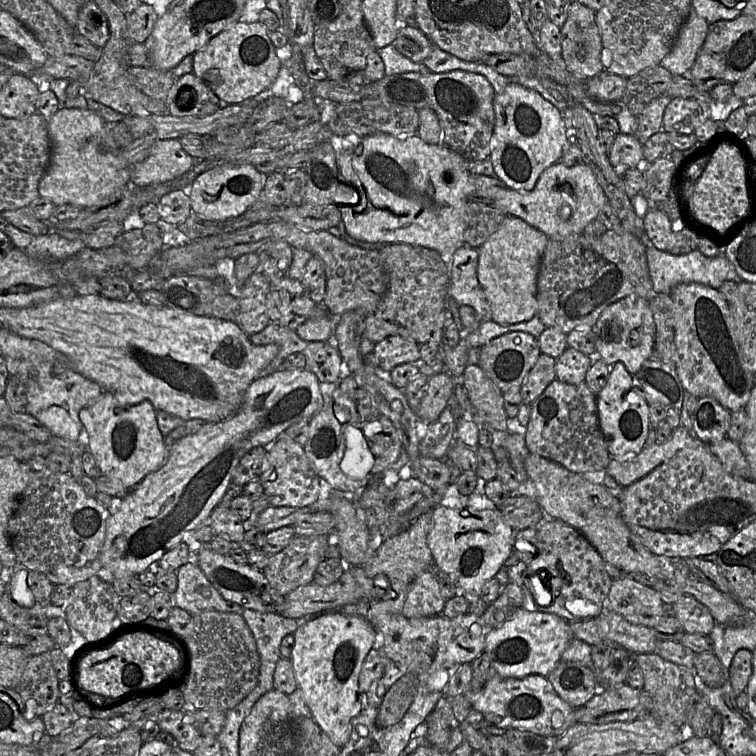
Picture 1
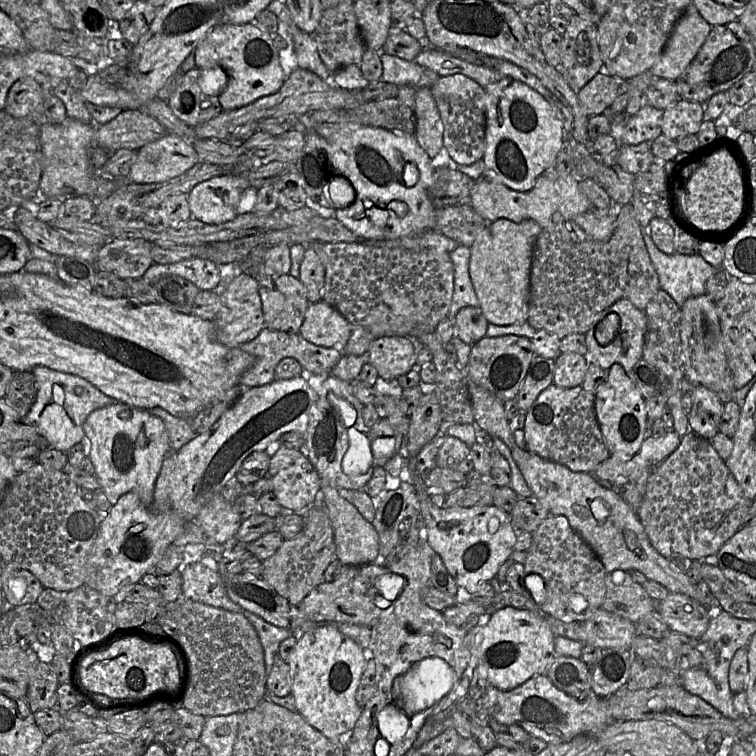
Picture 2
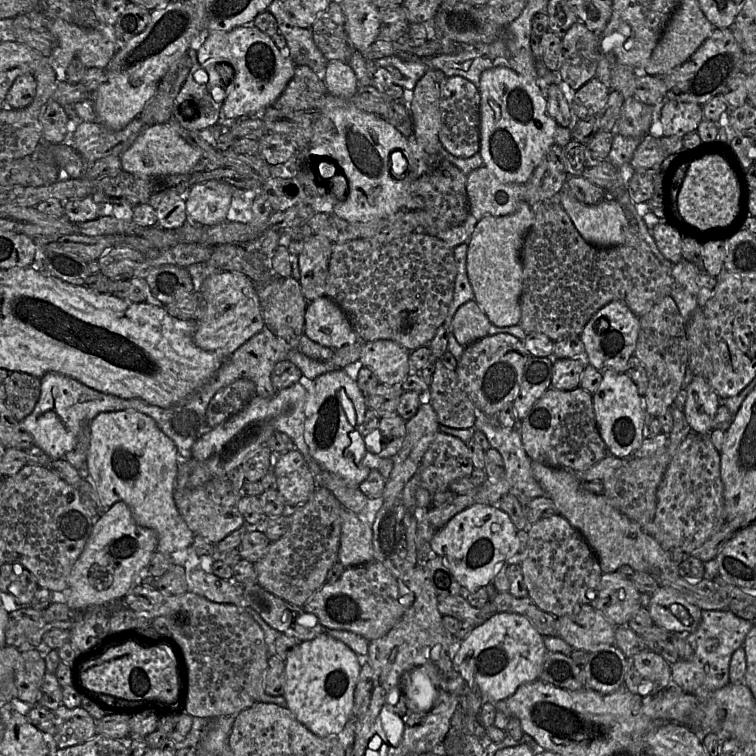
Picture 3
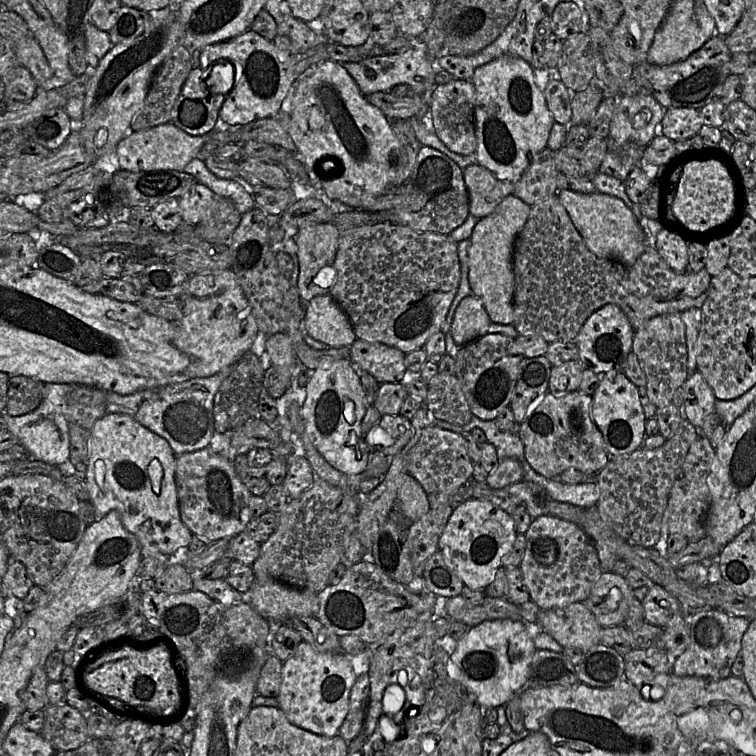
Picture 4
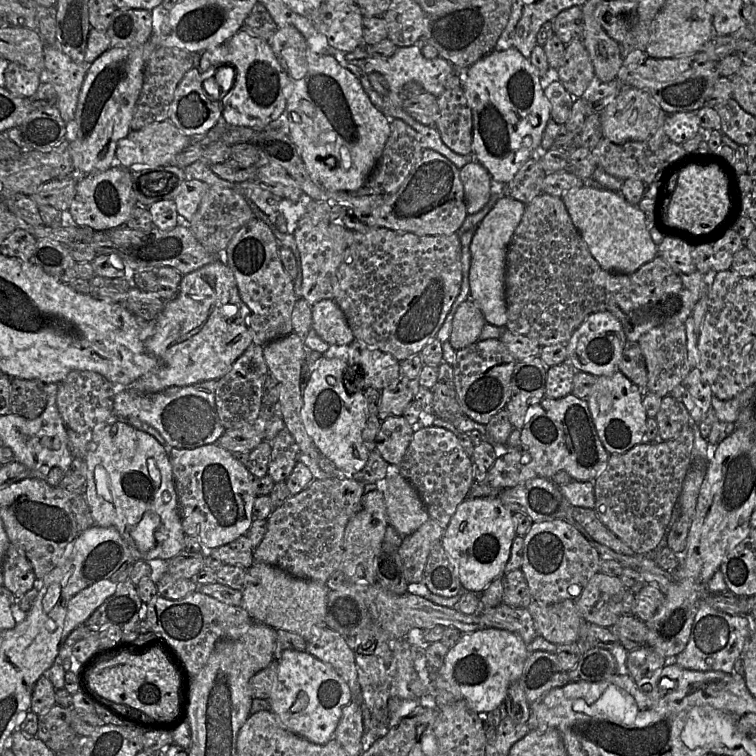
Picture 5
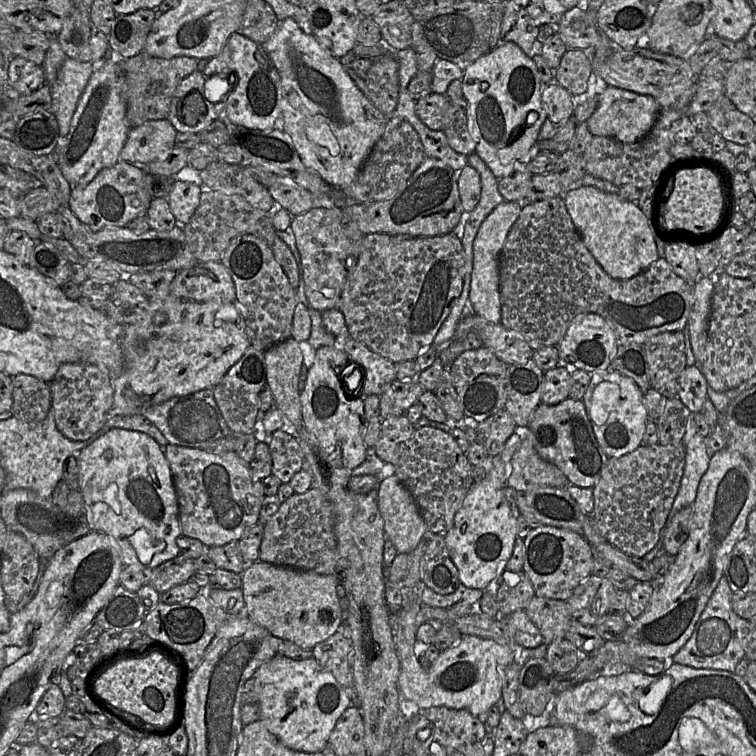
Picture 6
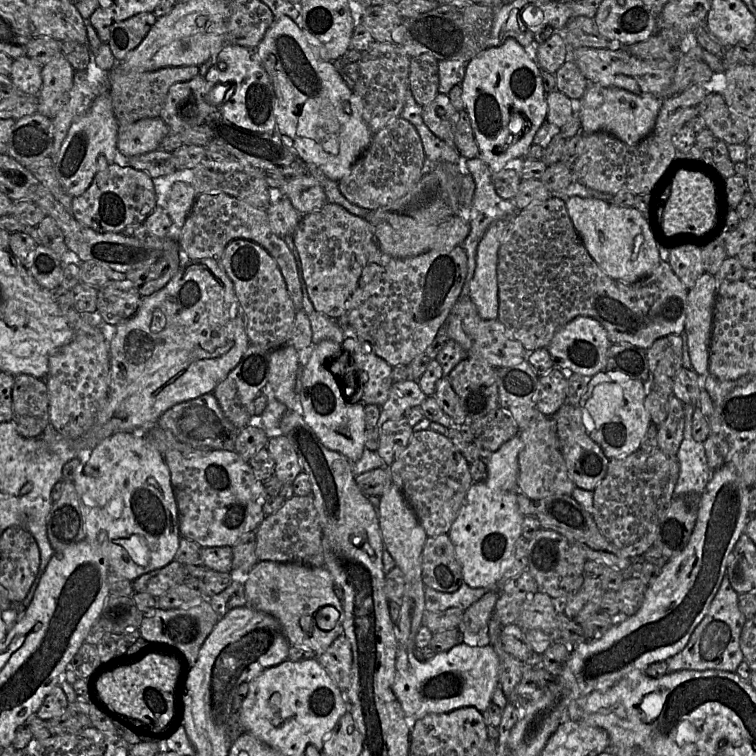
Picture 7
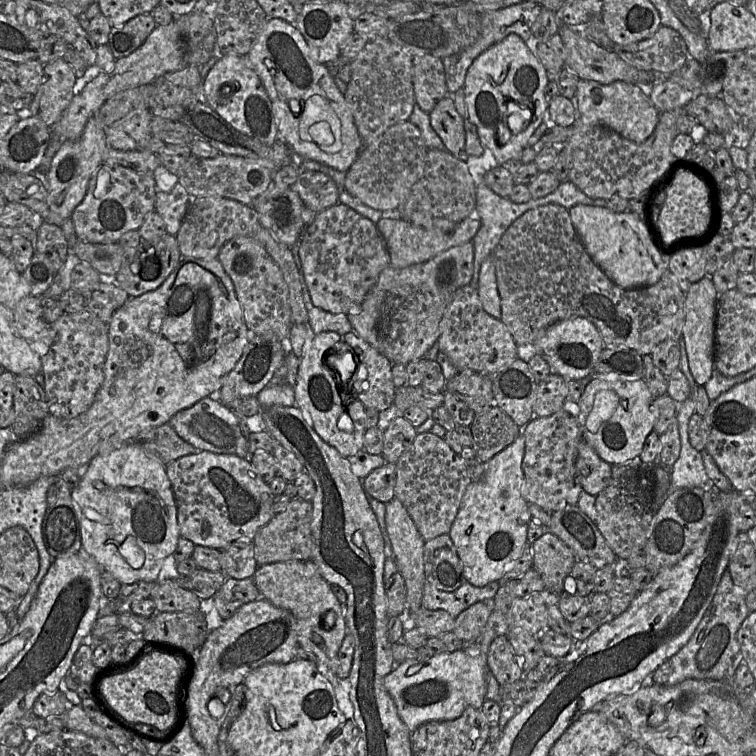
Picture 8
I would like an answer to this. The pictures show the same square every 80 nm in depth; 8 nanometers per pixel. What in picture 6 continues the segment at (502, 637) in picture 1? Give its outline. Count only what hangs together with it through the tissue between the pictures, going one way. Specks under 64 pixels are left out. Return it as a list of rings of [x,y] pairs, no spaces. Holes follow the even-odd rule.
[[[415,587],[399,590],[402,594],[402,606],[399,612],[395,613],[392,617],[392,629],[399,660],[398,689],[402,698],[413,701],[420,710],[443,706],[450,709],[465,709],[475,717],[481,713],[487,713],[502,698],[502,683],[506,668],[514,662],[519,663],[518,649],[496,643],[490,639],[474,635],[462,635],[459,642],[451,648],[442,651],[437,660],[429,668],[422,668],[414,651],[416,631],[421,624],[422,603],[415,592]]]

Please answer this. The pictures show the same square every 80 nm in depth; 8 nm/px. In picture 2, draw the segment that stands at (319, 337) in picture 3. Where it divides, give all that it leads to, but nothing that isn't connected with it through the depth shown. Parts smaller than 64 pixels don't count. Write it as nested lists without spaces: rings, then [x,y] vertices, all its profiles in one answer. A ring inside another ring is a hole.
[[[321,300],[309,305],[299,334],[317,346],[342,351],[352,329],[351,324],[334,307]]]

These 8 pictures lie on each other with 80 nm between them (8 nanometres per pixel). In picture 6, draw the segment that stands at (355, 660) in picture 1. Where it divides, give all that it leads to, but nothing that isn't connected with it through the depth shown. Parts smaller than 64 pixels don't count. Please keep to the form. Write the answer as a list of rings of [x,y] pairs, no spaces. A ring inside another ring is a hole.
[[[280,653],[253,674],[260,718],[267,729],[288,748],[317,752],[328,745],[338,719],[352,704],[352,694],[312,656],[296,660]]]

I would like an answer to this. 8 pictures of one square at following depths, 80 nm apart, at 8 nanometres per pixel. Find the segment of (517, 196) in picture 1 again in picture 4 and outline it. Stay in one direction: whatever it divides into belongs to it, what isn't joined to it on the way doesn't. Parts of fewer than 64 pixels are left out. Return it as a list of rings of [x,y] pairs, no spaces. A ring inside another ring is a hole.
[[[478,163],[464,168],[463,176],[469,196],[469,214],[479,220],[493,213],[505,197],[513,194],[514,183],[497,179]]]

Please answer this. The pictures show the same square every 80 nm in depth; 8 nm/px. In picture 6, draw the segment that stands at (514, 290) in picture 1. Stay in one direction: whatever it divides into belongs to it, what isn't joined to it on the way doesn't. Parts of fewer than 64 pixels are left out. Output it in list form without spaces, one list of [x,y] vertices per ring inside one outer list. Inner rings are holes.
[[[504,201],[482,222],[473,243],[473,269],[469,294],[470,313],[474,313],[492,324],[501,322],[501,294],[499,257],[509,232],[517,221],[522,202]]]

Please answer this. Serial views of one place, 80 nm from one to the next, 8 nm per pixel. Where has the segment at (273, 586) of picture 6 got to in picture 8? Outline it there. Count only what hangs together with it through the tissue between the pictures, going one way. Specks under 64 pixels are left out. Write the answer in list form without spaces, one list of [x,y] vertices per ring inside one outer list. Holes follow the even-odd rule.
[[[288,560],[258,566],[254,582],[261,598],[289,611],[296,621],[298,646],[314,655],[318,670],[328,679],[332,687],[345,683],[337,676],[337,654],[347,634],[343,605],[334,596],[331,585],[322,577],[312,560]]]

